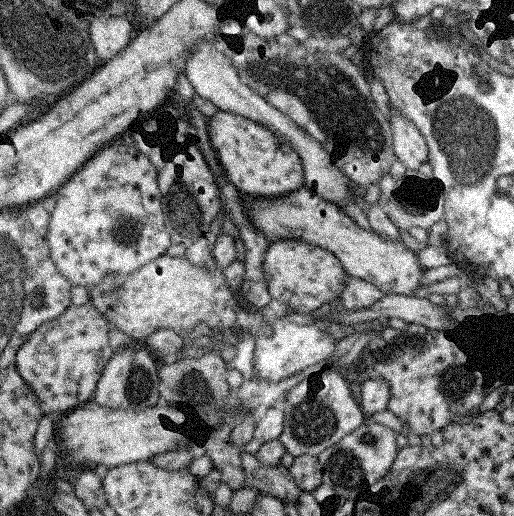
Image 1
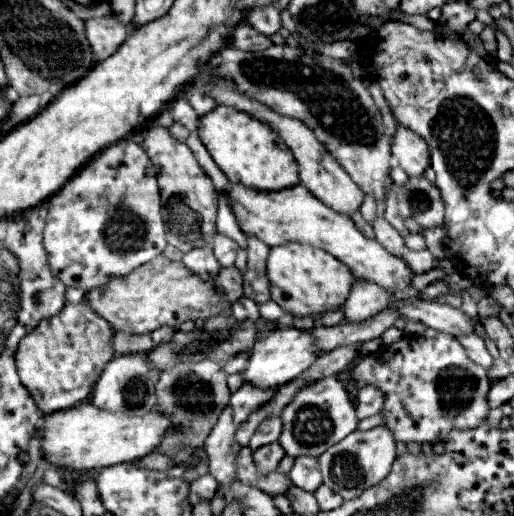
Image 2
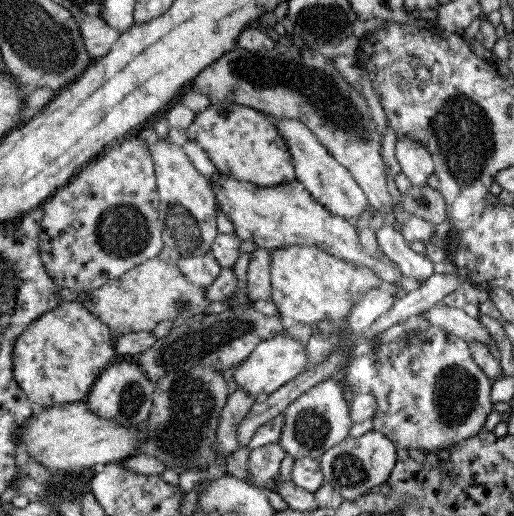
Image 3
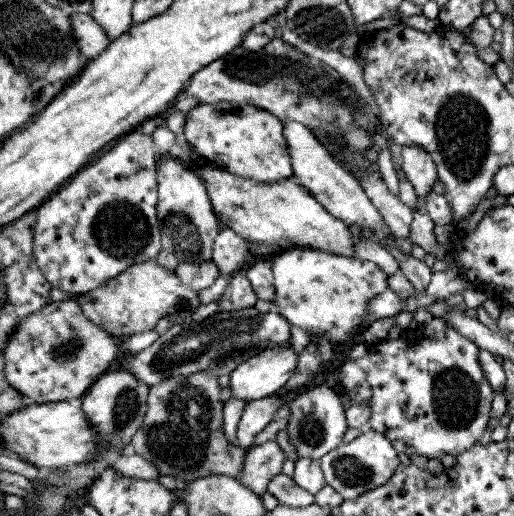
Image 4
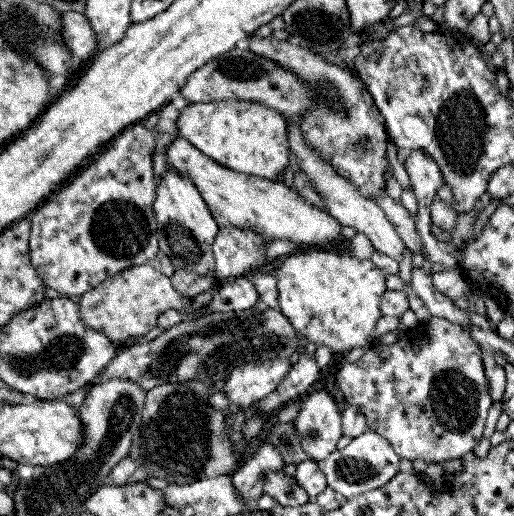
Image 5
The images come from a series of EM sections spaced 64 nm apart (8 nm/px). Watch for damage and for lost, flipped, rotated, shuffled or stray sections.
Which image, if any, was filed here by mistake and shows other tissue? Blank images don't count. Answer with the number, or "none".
none

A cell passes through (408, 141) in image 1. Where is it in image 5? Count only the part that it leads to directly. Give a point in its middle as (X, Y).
(425, 176)

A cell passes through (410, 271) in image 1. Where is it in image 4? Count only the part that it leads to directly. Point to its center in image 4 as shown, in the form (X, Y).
(284, 215)

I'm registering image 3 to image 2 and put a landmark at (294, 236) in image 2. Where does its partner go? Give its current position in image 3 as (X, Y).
(294, 236)

